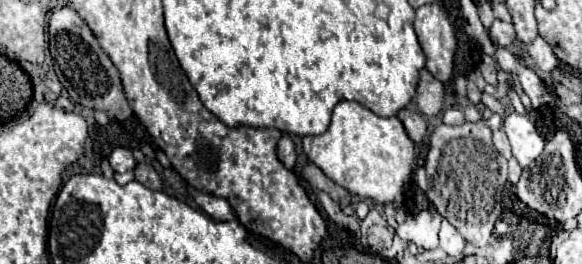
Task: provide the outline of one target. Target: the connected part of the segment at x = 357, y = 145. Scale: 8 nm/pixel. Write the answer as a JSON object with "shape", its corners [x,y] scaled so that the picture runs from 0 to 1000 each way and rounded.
{"shape":[[[584,383],[574,405],[564,496],[522,519],[519,564],[574,693],[619,754],[643,754],[646,769],[687,761],[691,701],[715,610],[715,549],[698,511],[691,458],[684,443],[649,443],[612,383]]]}

